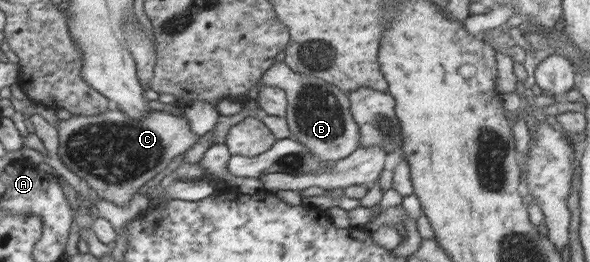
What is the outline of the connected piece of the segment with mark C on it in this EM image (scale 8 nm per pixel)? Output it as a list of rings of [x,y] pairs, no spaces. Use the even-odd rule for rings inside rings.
[[[114,104],[99,115],[72,115],[69,120],[59,120],[57,131],[57,153],[65,166],[87,181],[94,193],[97,193],[97,197],[120,206],[126,206],[142,185],[165,170],[177,155],[193,147],[200,137],[189,129],[189,121],[185,117],[151,109],[143,119],[131,119],[119,107],[114,107]]]

